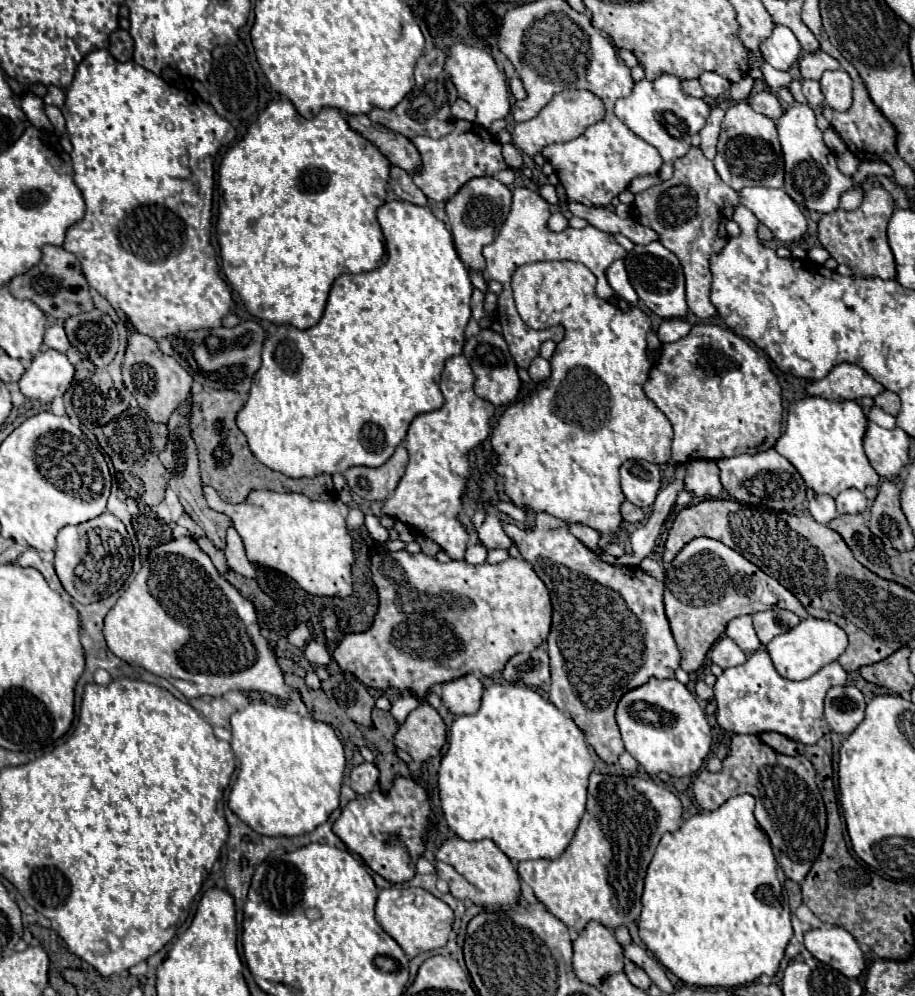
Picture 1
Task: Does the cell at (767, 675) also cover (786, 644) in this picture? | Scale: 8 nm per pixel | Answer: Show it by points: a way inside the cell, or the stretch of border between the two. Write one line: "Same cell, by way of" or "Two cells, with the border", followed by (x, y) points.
Two cells, with the border (765, 647), (772, 658), (776, 671), (779, 671), (780, 675), (783, 675), (786, 679), (803, 681), (814, 675)

